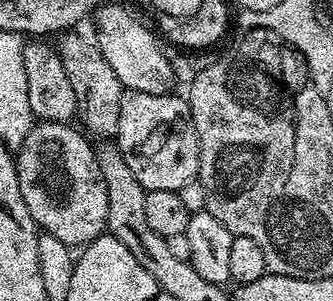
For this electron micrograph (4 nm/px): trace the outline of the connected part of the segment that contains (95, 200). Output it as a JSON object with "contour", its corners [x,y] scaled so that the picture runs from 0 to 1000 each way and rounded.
{"contour":[[[108,402],[75,465],[51,488],[51,548],[63,651],[108,754],[132,777],[156,777],[207,821],[246,824],[318,767],[327,651],[315,638],[315,598],[303,598],[303,558],[285,515],[288,488],[261,475],[264,449],[246,429],[222,432],[219,422],[222,415],[195,405]]]}

